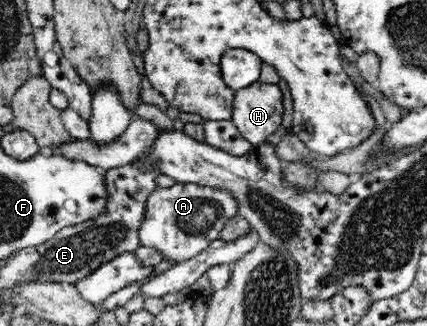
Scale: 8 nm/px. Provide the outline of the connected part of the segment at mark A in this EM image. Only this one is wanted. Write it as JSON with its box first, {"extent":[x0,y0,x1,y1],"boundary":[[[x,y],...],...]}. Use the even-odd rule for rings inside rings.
{"extent":[139,183,237,265],"boundary":[[[176,183],[167,189],[158,188],[149,195],[145,219],[139,227],[141,246],[154,247],[164,254],[164,261],[181,265],[202,253],[220,233],[225,223],[237,215],[234,195],[224,189],[202,187],[195,183]]]}

